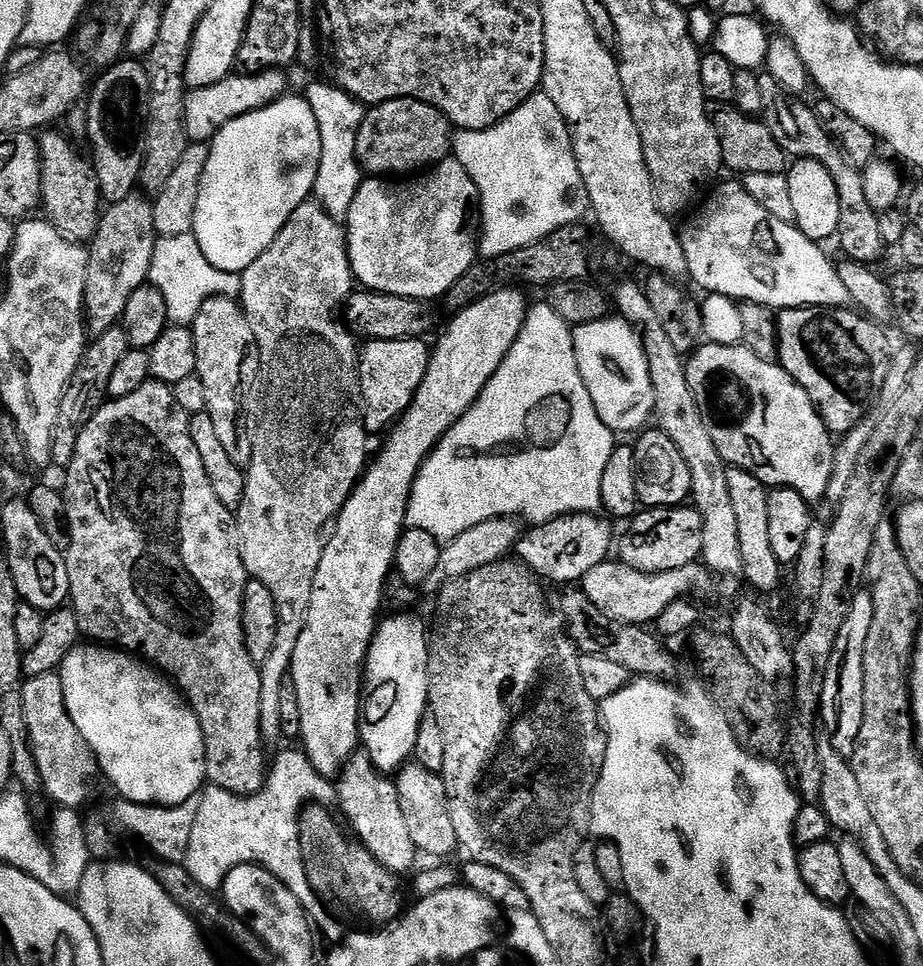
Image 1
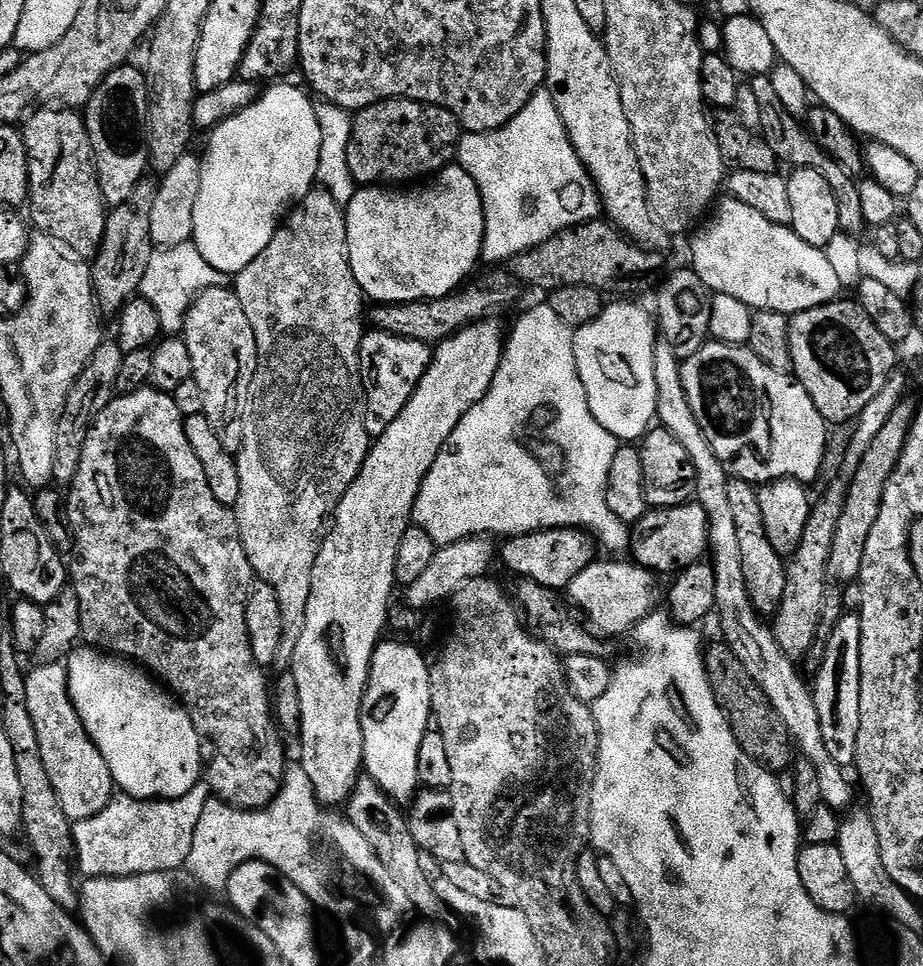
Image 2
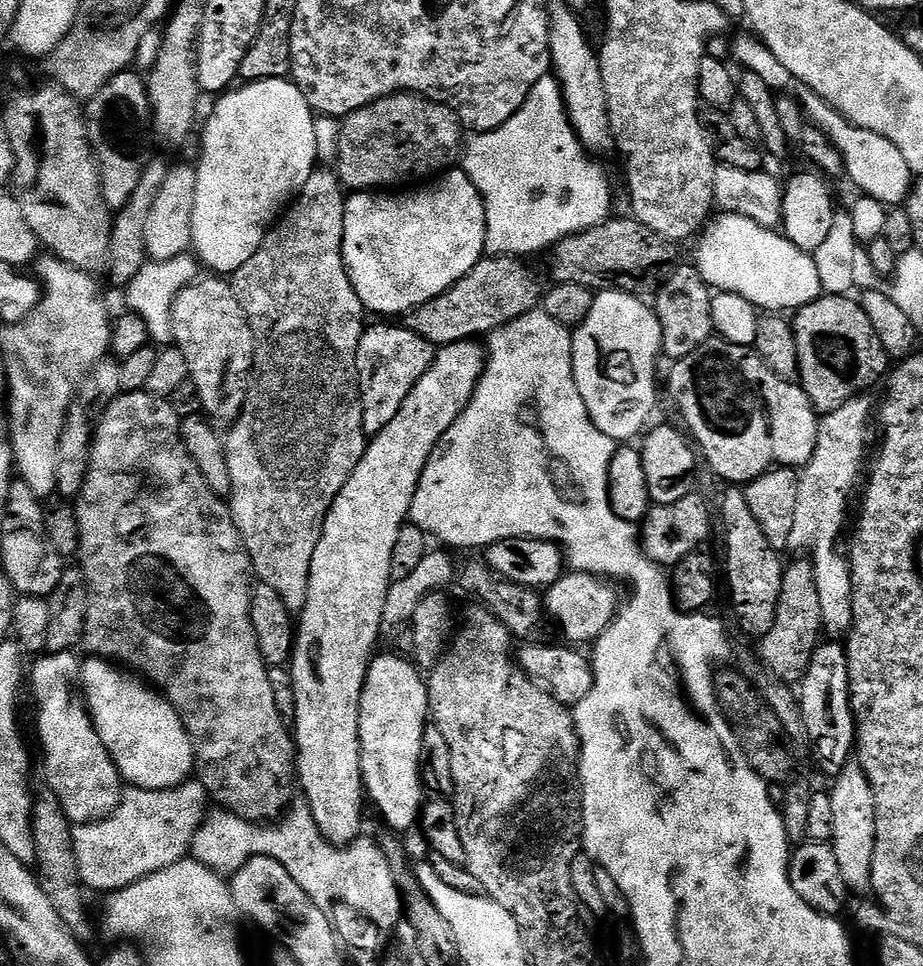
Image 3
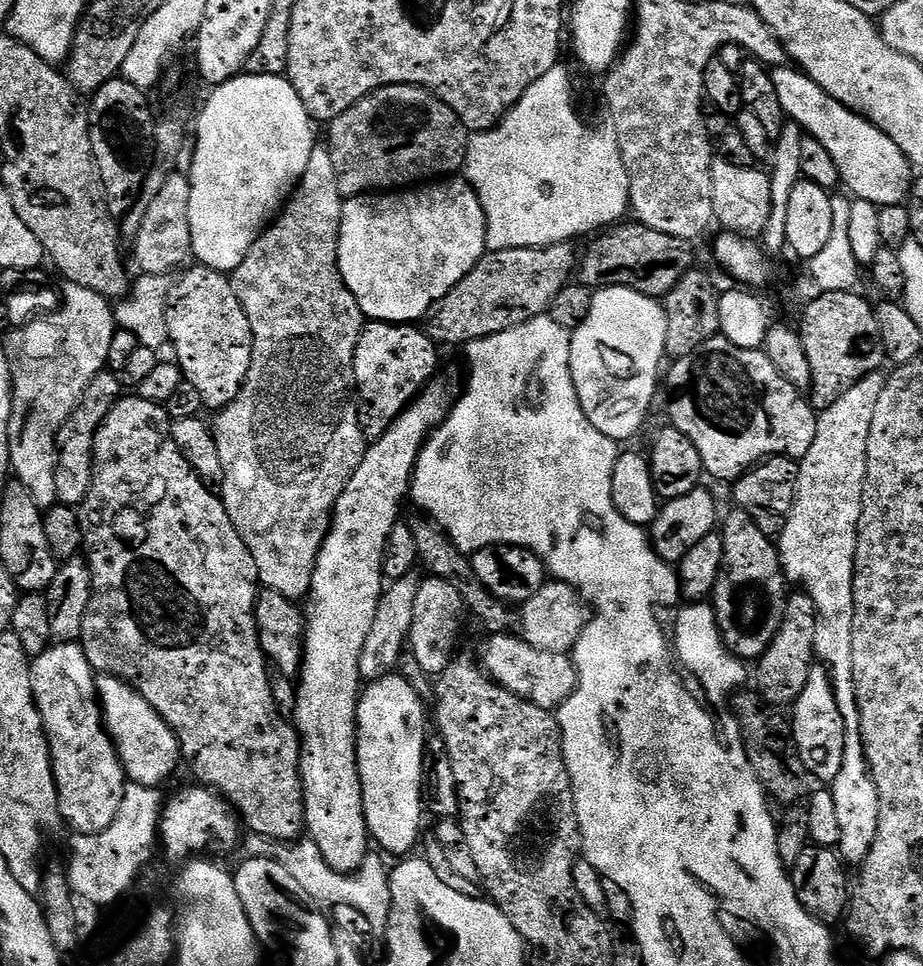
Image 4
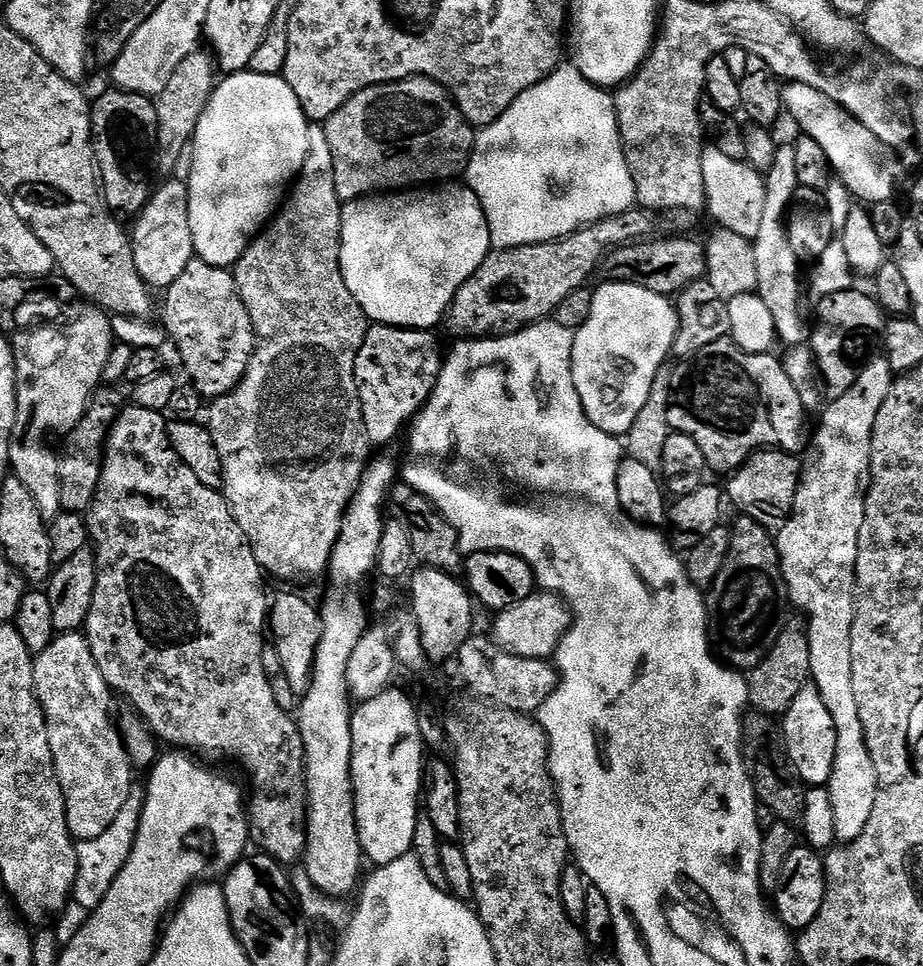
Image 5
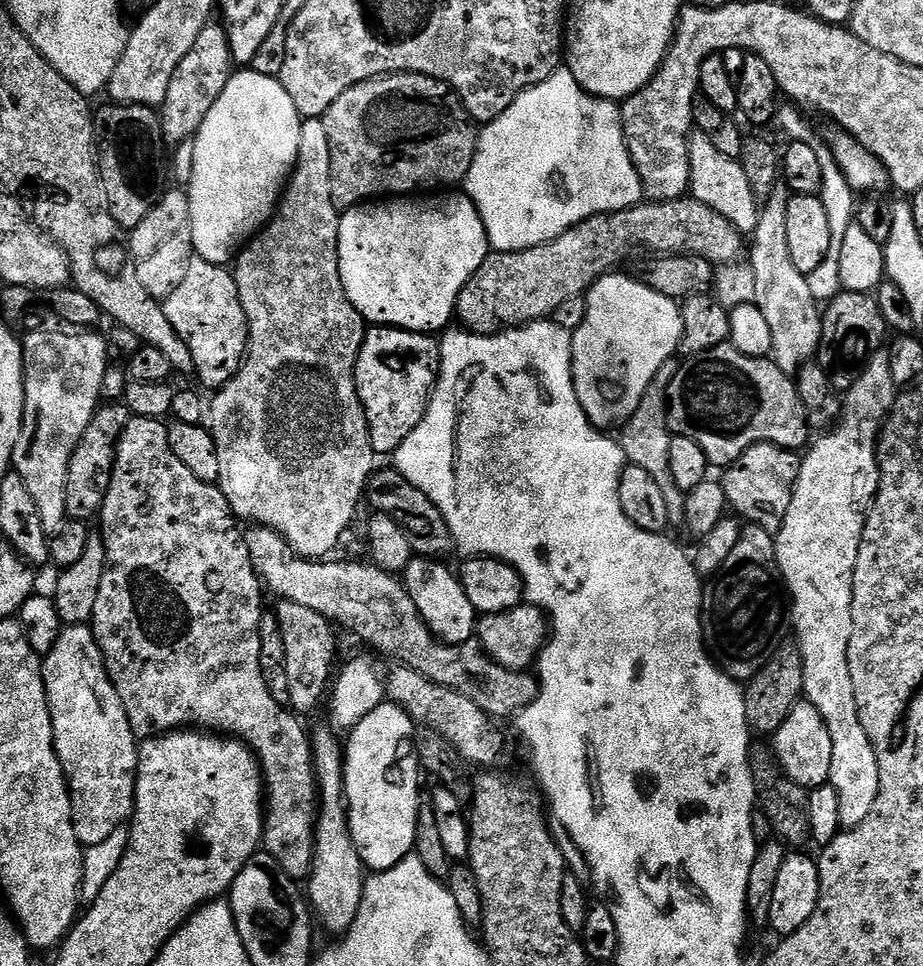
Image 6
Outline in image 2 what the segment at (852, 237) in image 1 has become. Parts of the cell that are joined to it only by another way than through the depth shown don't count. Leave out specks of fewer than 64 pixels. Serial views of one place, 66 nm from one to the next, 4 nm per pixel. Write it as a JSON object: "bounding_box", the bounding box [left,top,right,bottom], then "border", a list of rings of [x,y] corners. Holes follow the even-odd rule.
{"bounding_box":[750,75,865,234],"border":[[[771,75],[751,77],[750,83],[754,95],[758,97],[758,106],[762,106],[762,122],[764,123],[762,135],[765,142],[770,146],[770,150],[774,150],[777,161],[784,163],[785,160],[786,163],[792,164],[793,169],[813,168],[818,170],[818,174],[822,174],[822,178],[826,178],[826,182],[830,182],[830,190],[834,190],[834,198],[838,202],[840,232],[857,234],[856,232],[865,231],[862,198],[853,173],[842,170],[842,166],[838,166],[838,162],[834,162],[834,158],[830,158],[830,154],[826,154],[820,149],[818,142],[814,142],[814,138],[808,132],[807,127],[801,121],[795,120],[784,109],[782,102],[778,102],[778,94],[774,94]]]}

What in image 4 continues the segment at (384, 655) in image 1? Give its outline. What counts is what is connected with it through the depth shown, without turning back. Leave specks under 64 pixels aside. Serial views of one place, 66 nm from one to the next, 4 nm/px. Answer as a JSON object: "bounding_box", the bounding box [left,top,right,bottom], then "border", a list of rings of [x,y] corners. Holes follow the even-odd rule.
{"bounding_box":[356,674,425,858],"border":[[[389,674],[373,680],[361,691],[356,707],[356,761],[362,782],[362,798],[368,835],[396,858],[403,857],[416,844],[420,836],[420,815],[425,815],[424,798],[424,732],[425,701],[399,674]]]}

